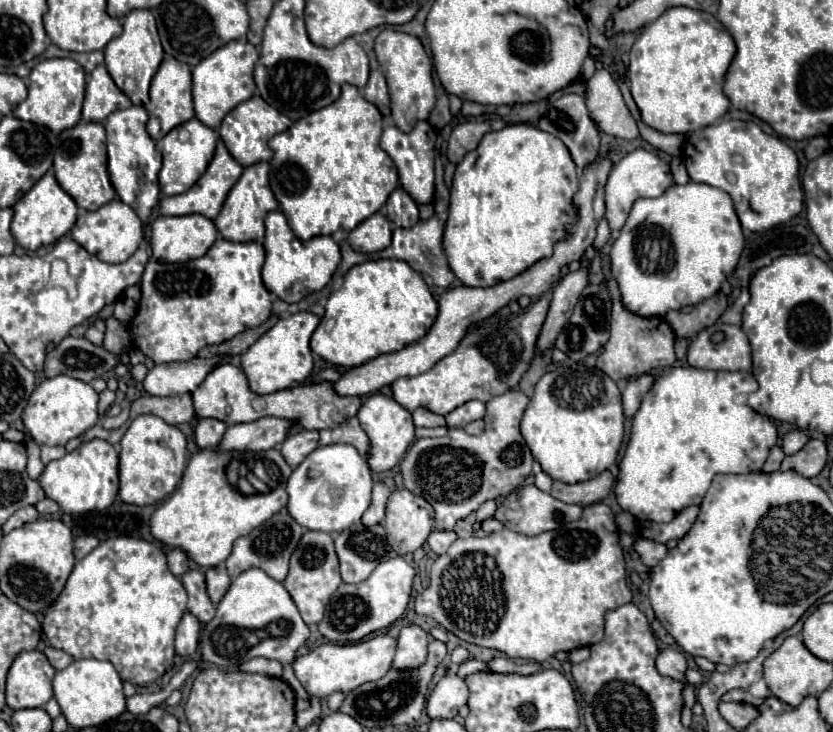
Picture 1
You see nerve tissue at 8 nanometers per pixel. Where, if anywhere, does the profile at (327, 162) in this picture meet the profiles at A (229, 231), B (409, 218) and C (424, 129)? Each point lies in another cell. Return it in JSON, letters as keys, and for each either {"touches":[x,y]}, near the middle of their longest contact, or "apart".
{"A":{"touches":[270,185]},"B":{"touches":[388,197]},"C":{"touches":[389,155]}}

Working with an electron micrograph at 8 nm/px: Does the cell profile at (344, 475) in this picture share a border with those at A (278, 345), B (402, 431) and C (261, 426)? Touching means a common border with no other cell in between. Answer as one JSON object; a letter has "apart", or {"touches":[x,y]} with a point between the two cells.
{"A":"apart","B":{"touches":[370,467]},"C":"apart"}

